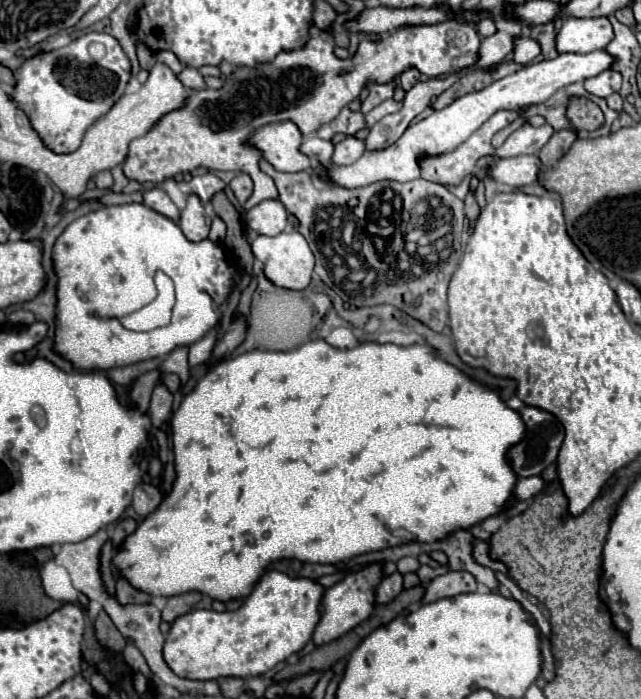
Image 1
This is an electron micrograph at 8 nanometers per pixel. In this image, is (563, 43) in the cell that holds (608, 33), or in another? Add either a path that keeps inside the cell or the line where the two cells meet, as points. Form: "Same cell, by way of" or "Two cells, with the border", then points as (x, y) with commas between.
Same cell, by way of (583, 30)

